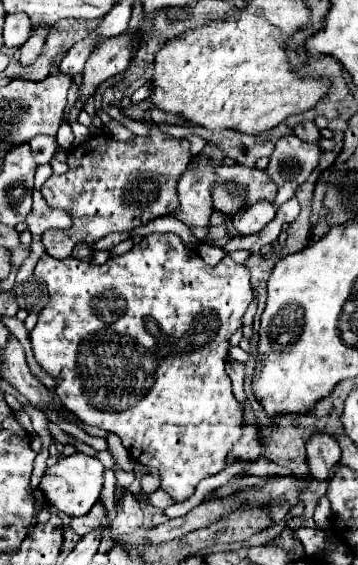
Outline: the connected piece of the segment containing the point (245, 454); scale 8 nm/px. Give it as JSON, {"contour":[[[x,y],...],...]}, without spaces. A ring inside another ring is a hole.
{"contour":[[[245,425],[241,439],[231,449],[231,457],[227,459],[227,465],[235,461],[253,461],[261,457],[261,453],[263,453],[263,445],[259,441],[259,429],[255,429],[255,425]]]}

